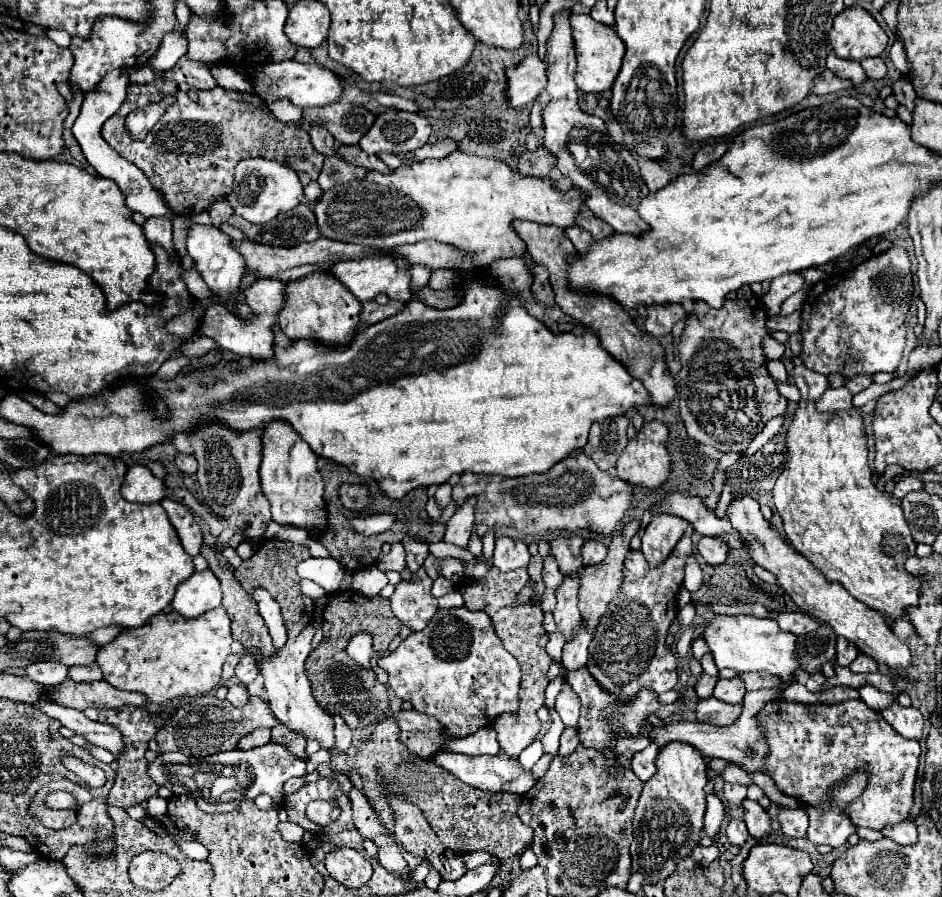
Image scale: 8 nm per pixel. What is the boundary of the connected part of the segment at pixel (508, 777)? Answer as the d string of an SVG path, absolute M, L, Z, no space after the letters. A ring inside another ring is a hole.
M438 753L432 761L440 767L444 767L446 771L450 771L460 781L464 781L476 789L482 789L482 791L494 791L494 793L508 791L508 793L522 797L536 783L536 779L532 777L532 771L522 769L520 761L516 757L508 757L506 753L498 753L494 757L488 757L488 755L470 757L470 755L462 755L462 753Z

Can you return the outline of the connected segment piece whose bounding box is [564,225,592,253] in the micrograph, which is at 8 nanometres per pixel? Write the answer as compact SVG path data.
M572 225L572 227L564 229L564 233L566 233L566 237L570 237L570 241L574 243L574 247L576 247L580 253L584 253L584 251L588 249L588 245L592 245L592 235L590 235L588 231L580 229L578 225Z

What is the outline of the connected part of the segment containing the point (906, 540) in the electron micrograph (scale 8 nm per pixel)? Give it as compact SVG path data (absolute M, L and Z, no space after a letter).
M794 367L792 373L790 373L790 377L792 377L792 383L800 389L800 395L802 395L802 397L800 397L798 409L796 409L792 421L790 421L790 427L788 427L788 431L786 431L786 443L784 443L784 445L786 445L786 451L788 451L788 459L786 459L786 465L784 465L780 477L776 479L776 485L774 485L774 491L772 491L772 495L774 495L774 505L776 505L776 511L778 511L780 517L782 517L788 543L792 543L792 547L794 547L796 551L800 551L802 555L806 555L806 557L812 561L812 565L826 575L828 581L838 581L838 583L842 583L844 589L850 591L858 601L862 601L862 603L866 603L868 607L880 611L886 619L898 619L900 615L906 615L906 607L918 603L918 587L922 585L924 579L912 577L912 575L904 569L904 561L906 561L910 555L914 555L914 539L912 539L912 535L910 535L908 523L904 521L902 509L892 503L892 497L890 497L888 493L880 493L880 491L874 487L874 483L872 483L872 471L870 471L870 467L868 467L868 443L866 443L864 419L862 419L862 415L858 413L858 409L826 411L826 413L820 413L820 411L816 409L816 401L818 401L818 399L824 395L824 391L830 387L826 375L814 373L814 371L806 369L806 367Z

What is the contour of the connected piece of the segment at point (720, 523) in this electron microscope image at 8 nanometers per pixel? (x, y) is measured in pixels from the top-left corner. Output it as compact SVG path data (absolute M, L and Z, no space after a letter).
M672 493L668 495L666 501L662 501L656 509L658 513L670 513L686 519L700 535L720 535L720 533L730 533L738 537L738 533L732 529L728 519L718 519L714 511L708 511L704 501L700 497L686 497L682 493Z

